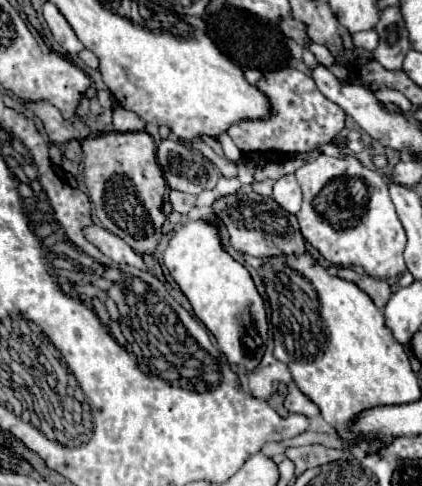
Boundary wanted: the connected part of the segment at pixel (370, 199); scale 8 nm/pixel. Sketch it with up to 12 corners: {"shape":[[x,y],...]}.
{"shape":[[348,154],[298,168],[300,232],[328,262],[400,278],[406,232]]}

